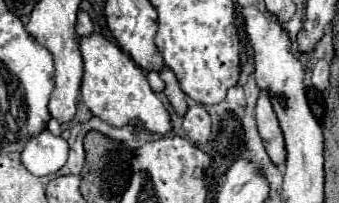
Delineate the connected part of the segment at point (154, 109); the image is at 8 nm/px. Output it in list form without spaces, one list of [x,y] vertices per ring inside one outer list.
[[[92,34],[80,40],[80,52],[84,60],[80,100],[88,106],[88,110],[94,116],[116,128],[138,124],[150,134],[168,134],[172,130],[170,112],[166,110],[164,102],[150,90],[144,72],[110,38],[102,34]]]

